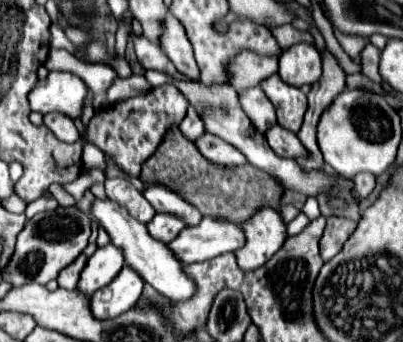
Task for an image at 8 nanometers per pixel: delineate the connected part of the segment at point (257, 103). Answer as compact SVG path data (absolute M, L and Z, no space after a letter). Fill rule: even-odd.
M251 87L239 93L239 101L243 111L247 113L247 117L253 121L253 125L263 133L267 131L267 127L277 125L277 115L275 115L275 107L271 105L271 101L267 99L267 95L259 89L259 87Z

